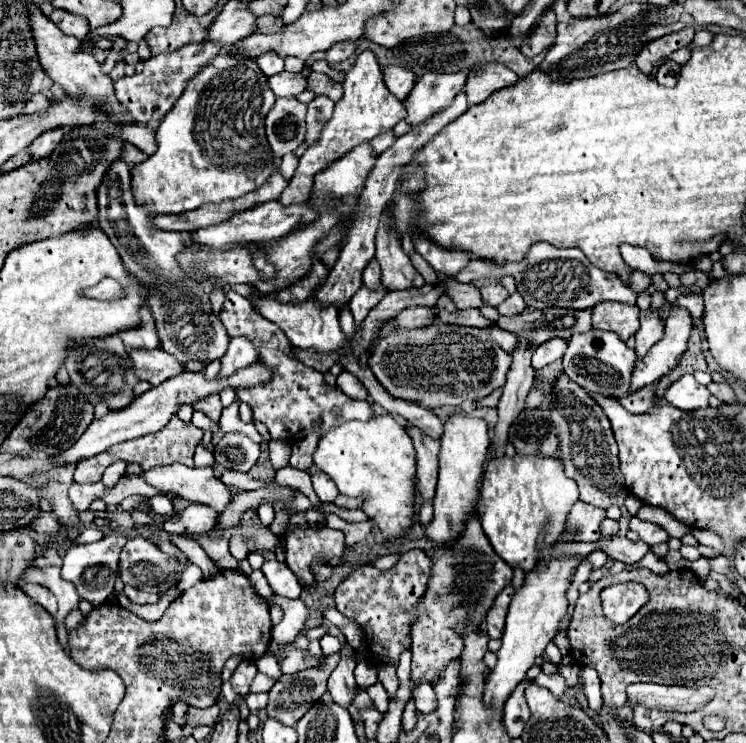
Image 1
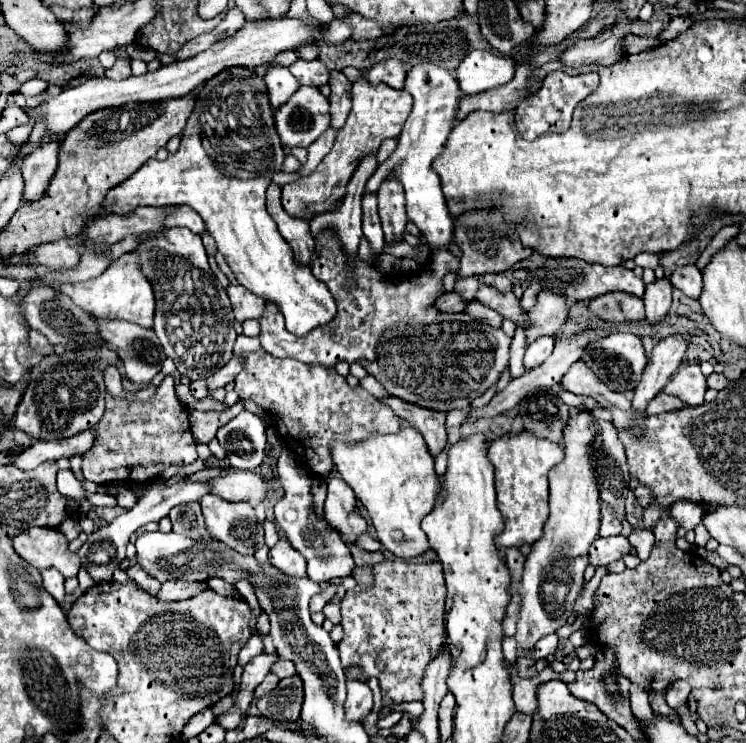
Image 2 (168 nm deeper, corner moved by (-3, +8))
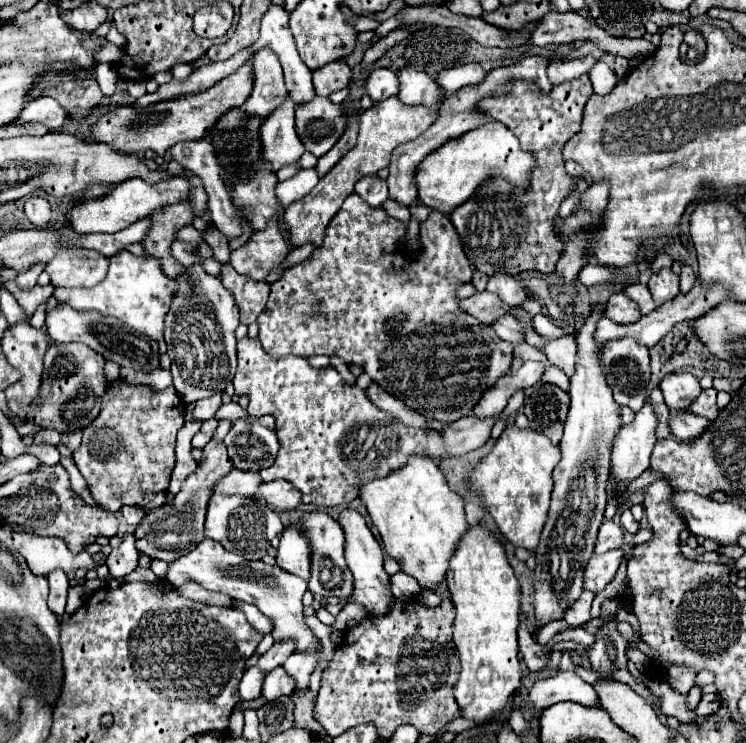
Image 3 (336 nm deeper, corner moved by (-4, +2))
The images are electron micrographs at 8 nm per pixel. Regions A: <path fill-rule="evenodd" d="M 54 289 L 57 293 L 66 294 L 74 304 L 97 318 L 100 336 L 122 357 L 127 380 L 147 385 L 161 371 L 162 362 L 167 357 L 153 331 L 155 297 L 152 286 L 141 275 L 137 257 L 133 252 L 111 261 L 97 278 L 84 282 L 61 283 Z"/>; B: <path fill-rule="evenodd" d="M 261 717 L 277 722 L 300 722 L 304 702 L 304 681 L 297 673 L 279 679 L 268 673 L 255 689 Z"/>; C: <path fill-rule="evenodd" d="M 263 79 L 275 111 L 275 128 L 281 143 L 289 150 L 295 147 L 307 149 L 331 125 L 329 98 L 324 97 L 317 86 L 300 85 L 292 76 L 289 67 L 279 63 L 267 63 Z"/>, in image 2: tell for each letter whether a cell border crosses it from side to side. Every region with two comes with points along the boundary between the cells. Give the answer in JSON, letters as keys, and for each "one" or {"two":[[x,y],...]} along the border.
{"A":{"two":[[97,319],[123,319],[152,329]]},"B":{"two":[[280,679],[272,689],[258,699]]},"C":{"two":[[300,85],[287,99],[274,110]]}}

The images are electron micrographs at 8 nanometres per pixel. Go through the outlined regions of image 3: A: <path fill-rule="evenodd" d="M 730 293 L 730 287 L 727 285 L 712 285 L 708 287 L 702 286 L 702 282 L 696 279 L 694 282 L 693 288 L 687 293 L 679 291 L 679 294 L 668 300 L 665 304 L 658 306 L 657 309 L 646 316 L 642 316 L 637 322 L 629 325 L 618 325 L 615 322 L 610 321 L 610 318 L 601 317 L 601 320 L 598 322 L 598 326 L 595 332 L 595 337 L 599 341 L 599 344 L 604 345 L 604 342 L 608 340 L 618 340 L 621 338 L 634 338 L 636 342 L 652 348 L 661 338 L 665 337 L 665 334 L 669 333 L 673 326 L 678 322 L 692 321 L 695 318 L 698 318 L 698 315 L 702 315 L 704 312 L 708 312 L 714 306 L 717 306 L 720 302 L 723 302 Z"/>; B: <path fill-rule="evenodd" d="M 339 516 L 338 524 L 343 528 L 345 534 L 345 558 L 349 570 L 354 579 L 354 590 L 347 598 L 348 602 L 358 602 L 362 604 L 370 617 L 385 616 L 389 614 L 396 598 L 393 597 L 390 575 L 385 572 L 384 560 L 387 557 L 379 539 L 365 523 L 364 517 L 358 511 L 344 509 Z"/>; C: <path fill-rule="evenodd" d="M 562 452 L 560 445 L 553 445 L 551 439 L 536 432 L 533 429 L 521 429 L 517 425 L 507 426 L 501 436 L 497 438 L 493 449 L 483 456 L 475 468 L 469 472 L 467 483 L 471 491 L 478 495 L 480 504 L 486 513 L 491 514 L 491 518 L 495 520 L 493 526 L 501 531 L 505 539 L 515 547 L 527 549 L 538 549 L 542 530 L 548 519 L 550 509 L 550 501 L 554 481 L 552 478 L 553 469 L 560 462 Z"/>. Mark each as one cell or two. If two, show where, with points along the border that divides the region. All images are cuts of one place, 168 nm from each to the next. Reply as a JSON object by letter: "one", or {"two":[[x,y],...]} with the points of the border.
{"A":"one","B":"one","C":"one"}

